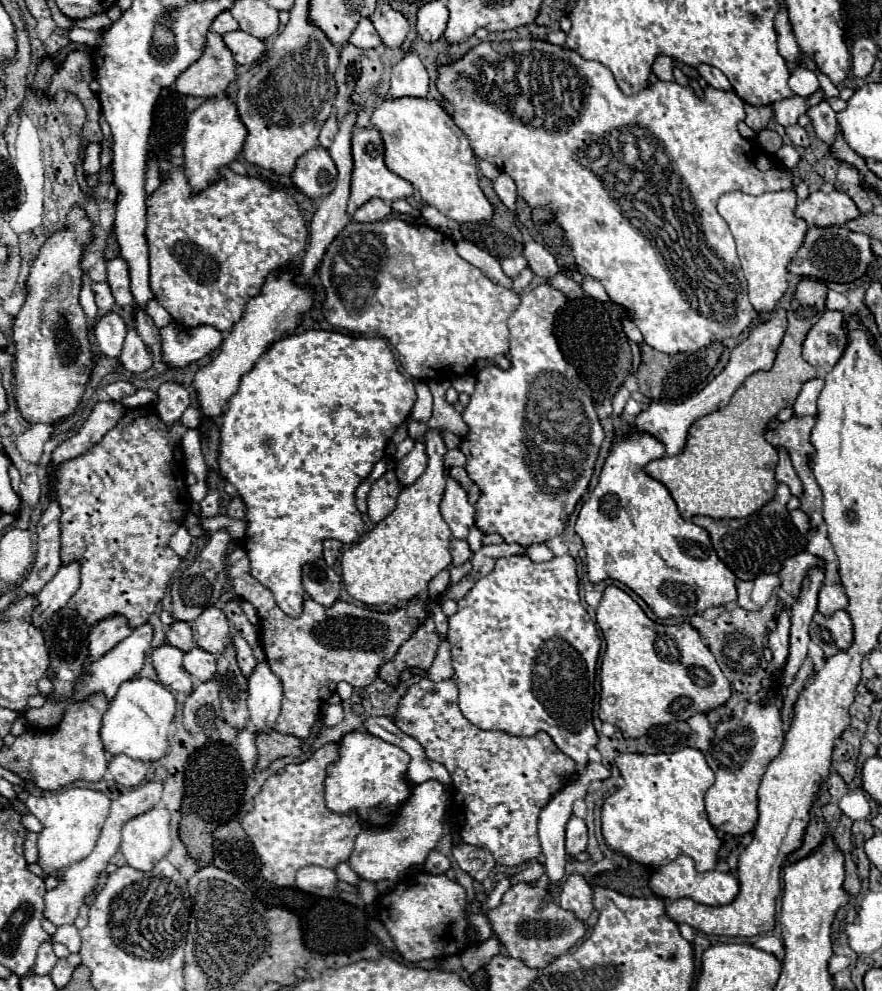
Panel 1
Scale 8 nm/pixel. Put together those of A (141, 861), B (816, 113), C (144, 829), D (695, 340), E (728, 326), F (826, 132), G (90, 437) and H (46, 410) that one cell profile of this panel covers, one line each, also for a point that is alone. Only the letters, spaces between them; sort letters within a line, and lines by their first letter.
A C
B F
D E
G
H

